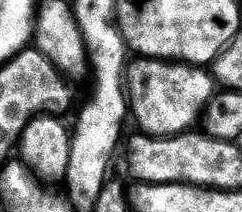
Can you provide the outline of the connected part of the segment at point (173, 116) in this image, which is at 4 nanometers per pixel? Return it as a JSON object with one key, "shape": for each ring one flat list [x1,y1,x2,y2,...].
{"shape":[[142,57,127,63,126,93,131,121,136,121,152,138,174,138,191,131,195,127,192,125,201,121,217,90,211,73,199,66]]}

